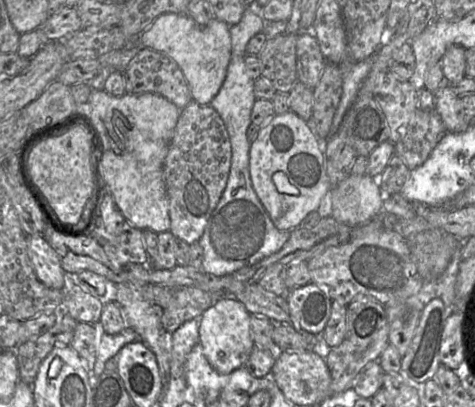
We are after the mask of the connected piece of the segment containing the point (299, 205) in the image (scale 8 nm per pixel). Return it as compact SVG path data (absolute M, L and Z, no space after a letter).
M291 110L273 115L260 126L257 138L250 147L249 172L255 193L280 231L300 227L307 215L318 210L322 199L331 190L323 143L315 136L308 123Z

